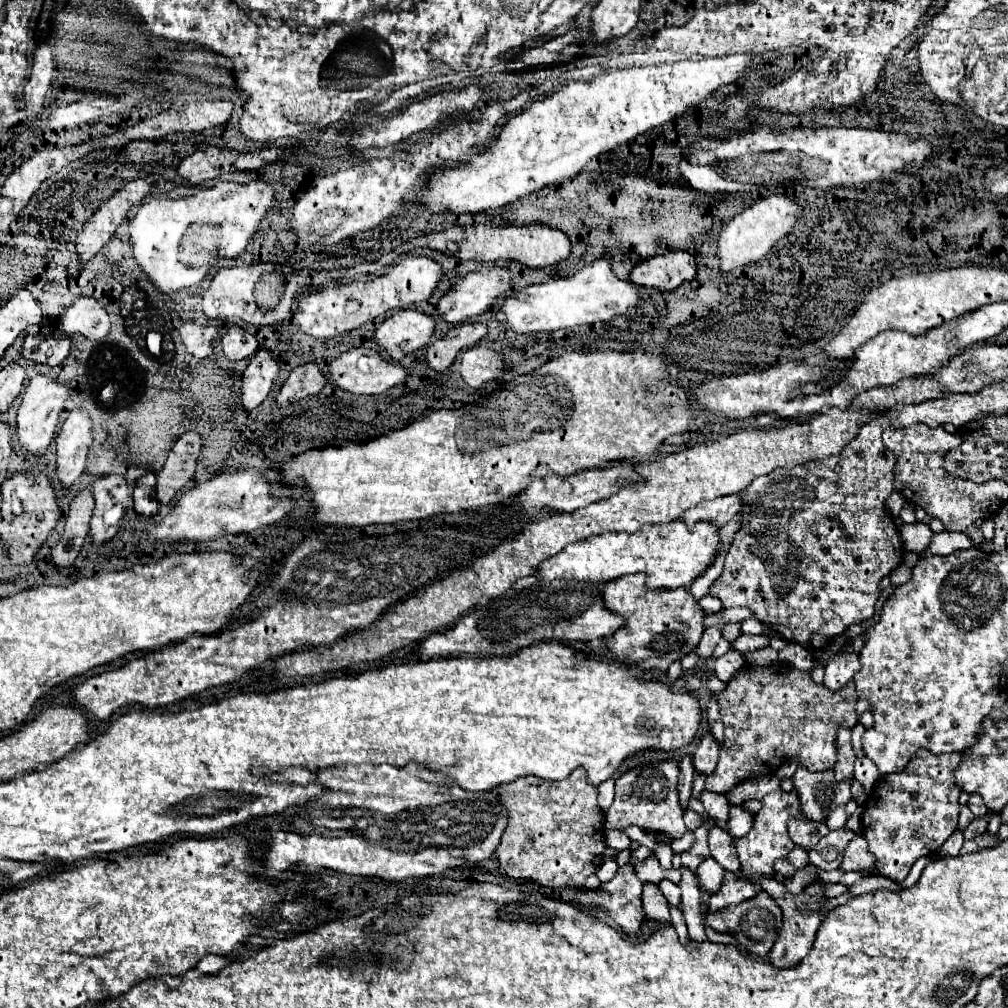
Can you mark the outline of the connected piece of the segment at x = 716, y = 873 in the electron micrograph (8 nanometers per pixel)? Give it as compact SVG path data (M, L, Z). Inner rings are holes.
M709 856L704 862L699 864L696 876L701 892L707 892L709 896L715 894L721 888L721 880L723 880L723 866L719 866L715 859Z

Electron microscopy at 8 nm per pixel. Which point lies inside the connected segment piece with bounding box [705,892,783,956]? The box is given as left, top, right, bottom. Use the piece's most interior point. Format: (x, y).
(756, 922)

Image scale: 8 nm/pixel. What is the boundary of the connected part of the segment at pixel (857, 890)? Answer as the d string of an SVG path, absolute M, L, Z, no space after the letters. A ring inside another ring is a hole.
M869 876L869 878L863 878L859 882L855 882L853 886L849 886L849 894L851 896L859 896L859 894L865 894L865 892L873 892L873 890L901 890L899 884L895 884L891 878L885 878L885 876Z

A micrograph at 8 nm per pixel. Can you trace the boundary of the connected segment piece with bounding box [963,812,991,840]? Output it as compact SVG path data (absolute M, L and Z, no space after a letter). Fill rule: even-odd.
M989 812L985 818L979 818L979 820L975 818L975 820L973 820L965 830L963 830L965 838L967 838L967 840L973 840L973 838L979 836L981 832L985 832L985 830L987 830L987 820L989 820L989 816L991 816L991 812Z

